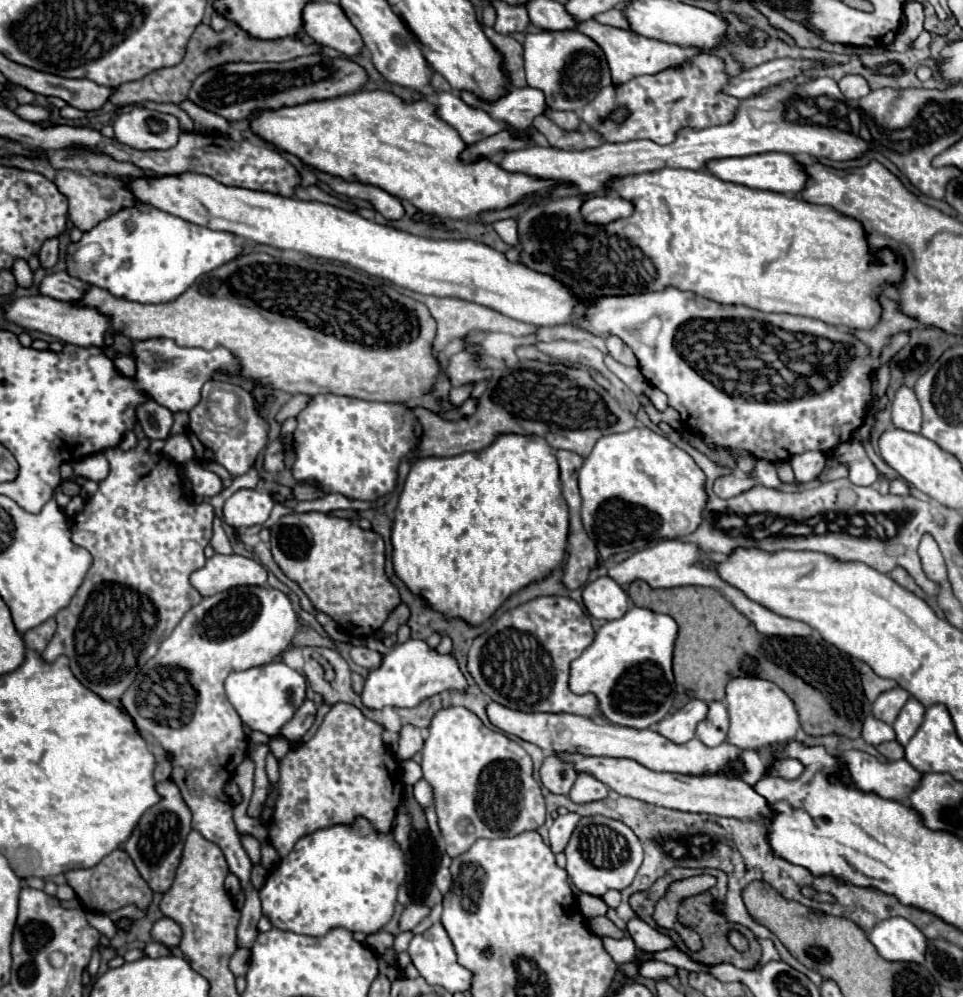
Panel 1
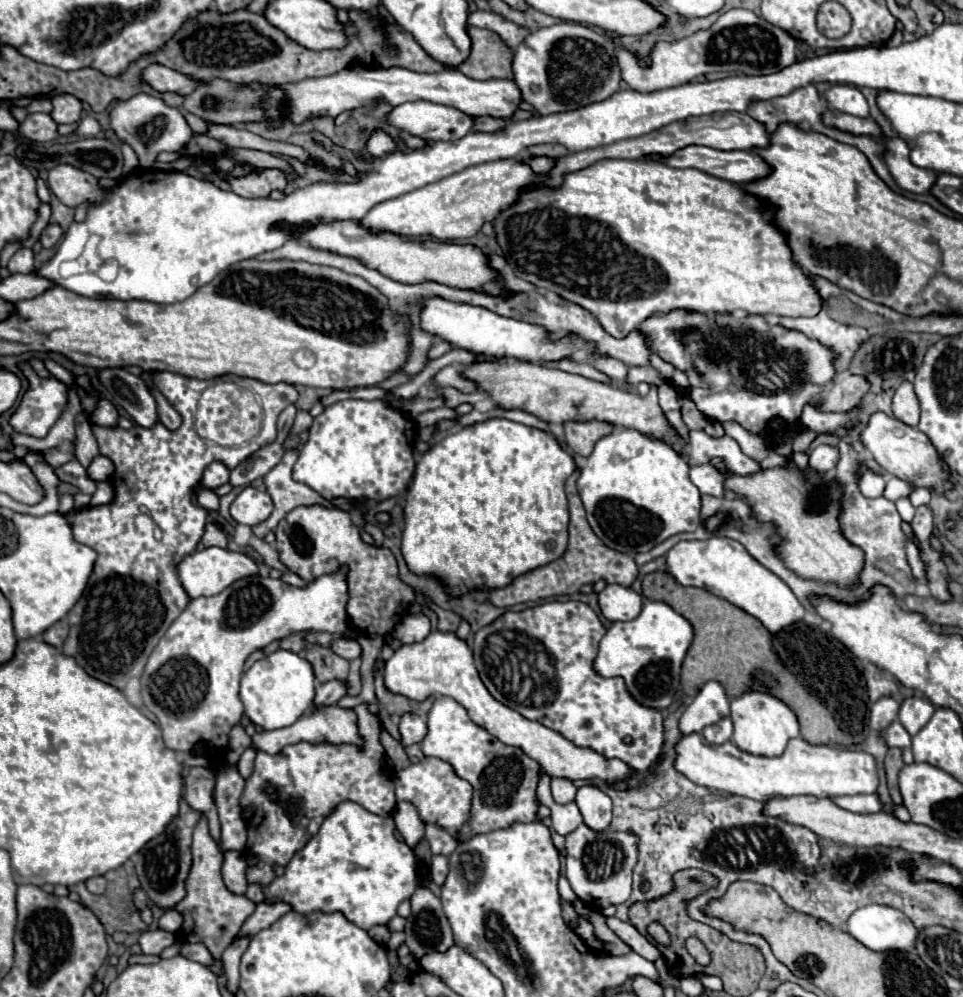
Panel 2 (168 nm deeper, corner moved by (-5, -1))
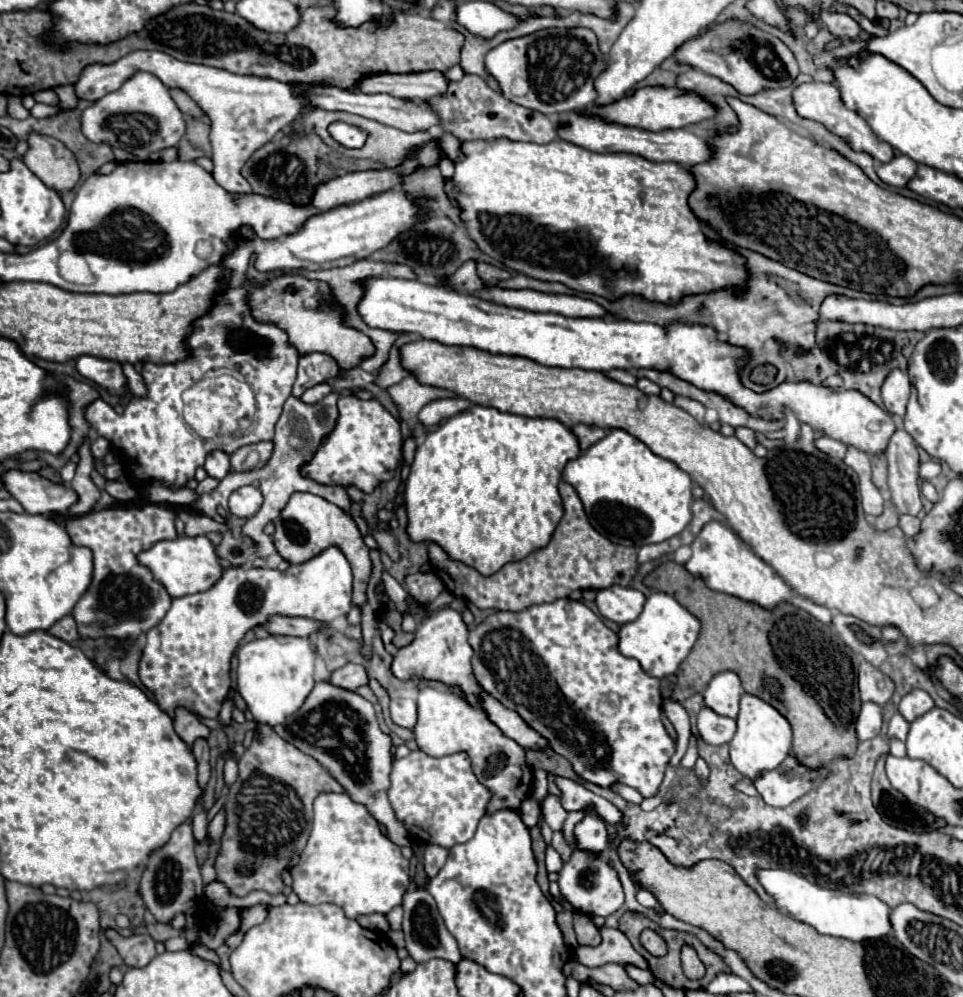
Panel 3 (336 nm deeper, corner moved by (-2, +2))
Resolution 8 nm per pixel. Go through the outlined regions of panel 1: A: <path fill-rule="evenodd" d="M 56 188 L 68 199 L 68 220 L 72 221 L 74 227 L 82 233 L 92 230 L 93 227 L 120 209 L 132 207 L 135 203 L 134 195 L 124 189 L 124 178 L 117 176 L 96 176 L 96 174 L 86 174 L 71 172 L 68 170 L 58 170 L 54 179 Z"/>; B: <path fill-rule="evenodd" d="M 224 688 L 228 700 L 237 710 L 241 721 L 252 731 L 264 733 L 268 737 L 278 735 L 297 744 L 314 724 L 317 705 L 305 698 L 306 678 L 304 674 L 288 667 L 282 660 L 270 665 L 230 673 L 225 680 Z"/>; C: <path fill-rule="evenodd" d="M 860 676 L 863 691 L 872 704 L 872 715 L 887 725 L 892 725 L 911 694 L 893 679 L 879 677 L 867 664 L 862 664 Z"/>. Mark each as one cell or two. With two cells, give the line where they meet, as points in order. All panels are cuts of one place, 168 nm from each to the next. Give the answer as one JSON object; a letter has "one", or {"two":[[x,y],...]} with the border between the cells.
{"A":"one","B":{"two":[[305,699],[292,717],[278,731],[278,734]]},"C":{"two":[[897,686],[885,690],[871,703]]}}

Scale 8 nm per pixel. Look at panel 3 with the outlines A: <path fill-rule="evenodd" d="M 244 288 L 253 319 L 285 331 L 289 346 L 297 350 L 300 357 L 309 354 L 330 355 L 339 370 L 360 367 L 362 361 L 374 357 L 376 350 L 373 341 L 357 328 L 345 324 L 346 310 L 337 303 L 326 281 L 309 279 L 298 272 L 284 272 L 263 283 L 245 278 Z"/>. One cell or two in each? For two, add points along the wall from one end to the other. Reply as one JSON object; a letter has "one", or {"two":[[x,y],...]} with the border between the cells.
{"A":"one"}

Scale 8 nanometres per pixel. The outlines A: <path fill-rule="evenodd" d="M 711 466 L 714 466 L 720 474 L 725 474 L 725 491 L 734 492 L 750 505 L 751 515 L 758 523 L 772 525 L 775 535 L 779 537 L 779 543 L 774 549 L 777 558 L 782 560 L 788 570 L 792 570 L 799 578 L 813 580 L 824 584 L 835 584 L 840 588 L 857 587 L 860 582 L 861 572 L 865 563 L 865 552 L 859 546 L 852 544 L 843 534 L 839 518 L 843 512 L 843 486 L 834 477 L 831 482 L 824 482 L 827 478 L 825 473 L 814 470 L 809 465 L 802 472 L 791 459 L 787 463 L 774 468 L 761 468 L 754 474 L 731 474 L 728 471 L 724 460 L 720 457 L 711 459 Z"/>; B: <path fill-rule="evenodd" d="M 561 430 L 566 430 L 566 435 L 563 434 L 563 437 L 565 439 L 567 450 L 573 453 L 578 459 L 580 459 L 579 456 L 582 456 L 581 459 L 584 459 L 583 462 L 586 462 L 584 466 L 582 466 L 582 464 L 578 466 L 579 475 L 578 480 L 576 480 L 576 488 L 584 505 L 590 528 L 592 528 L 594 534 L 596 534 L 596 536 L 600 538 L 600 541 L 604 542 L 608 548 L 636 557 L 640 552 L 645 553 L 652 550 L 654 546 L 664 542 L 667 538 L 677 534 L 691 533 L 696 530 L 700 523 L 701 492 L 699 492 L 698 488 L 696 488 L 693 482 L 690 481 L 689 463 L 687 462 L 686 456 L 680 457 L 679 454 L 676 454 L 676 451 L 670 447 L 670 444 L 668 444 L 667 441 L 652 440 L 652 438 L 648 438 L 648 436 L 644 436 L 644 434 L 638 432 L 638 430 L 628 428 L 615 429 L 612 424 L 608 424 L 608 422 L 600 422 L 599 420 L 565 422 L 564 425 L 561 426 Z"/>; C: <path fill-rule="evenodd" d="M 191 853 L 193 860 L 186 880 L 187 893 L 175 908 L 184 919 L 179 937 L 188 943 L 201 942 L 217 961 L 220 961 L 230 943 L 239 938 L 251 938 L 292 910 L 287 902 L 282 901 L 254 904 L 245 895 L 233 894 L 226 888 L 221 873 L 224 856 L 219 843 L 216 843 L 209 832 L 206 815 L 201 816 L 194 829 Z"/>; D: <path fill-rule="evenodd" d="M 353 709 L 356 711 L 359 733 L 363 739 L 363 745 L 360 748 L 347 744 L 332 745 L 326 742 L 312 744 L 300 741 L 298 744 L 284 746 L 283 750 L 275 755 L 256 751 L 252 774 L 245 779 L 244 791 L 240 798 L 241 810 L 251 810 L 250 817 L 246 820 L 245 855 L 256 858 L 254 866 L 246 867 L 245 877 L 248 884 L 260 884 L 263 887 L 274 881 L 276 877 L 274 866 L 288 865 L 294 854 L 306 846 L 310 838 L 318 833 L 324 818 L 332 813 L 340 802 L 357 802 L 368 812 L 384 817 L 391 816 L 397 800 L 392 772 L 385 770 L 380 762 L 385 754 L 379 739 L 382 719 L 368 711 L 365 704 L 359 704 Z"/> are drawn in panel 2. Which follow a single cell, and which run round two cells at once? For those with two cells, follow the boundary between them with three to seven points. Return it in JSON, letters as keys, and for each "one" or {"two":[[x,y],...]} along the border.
{"A":"one","B":{"two":[[614,428],[610,433],[604,435],[593,446],[591,452],[583,458]]},"C":{"two":[[256,904],[233,936],[234,940]]},"D":"one"}

